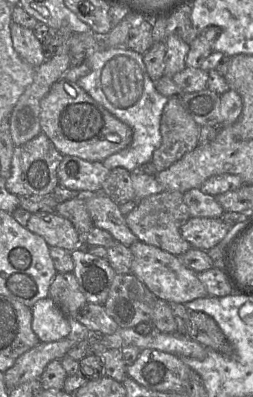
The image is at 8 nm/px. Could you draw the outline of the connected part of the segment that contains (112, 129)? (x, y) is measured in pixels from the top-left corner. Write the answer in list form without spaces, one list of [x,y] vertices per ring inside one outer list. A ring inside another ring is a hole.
[[[61,78],[41,100],[41,131],[63,156],[77,156],[90,162],[102,162],[110,155],[127,148],[133,130],[96,102],[75,82]]]

